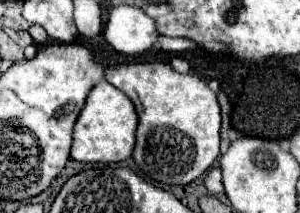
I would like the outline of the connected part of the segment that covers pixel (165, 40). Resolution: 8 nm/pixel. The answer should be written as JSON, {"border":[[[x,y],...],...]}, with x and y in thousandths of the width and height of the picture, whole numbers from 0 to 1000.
{"border":[[[533,174],[533,221],[560,249],[587,249],[587,239],[633,239],[633,230],[653,230],[660,211],[633,183],[613,183],[613,174]]]}

